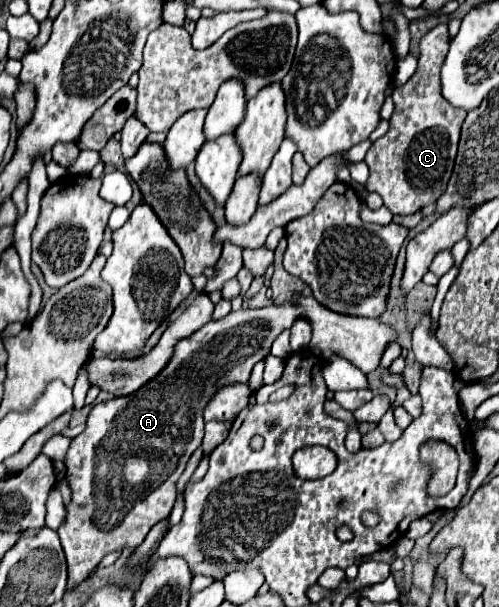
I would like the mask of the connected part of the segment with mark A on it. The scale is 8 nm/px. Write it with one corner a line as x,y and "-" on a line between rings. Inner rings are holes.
297,297
287,299
279,307
271,305
263,309
231,311
227,317
207,323
191,337
179,341
173,359
153,381
149,381
129,397
119,397
95,405
89,413
87,429
69,445
69,451
65,455
65,477
67,485
71,485
71,501
65,505
67,513
63,525
57,529
67,557
67,589
73,589
81,581
85,581
89,573
99,565
99,561
117,547
139,547
149,529
169,517
175,503
175,483
185,471
189,457
201,445
203,409
209,403
211,395
219,387
229,383
249,383
255,363
269,355
273,341
297,319
305,319
313,327
311,353
319,353
321,359
329,359
331,353
339,355
361,369
365,375
379,367
383,351
391,341
397,339
395,329
377,319
339,315
319,305
313,297
-
163,397
171,399
169,407
167,403
163,403

